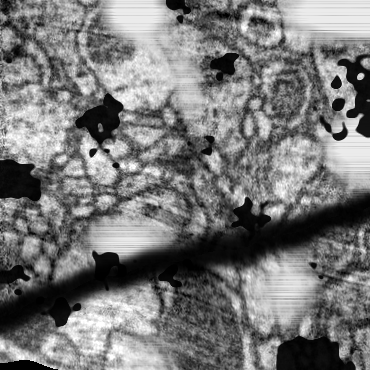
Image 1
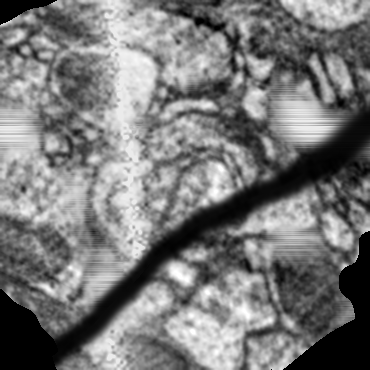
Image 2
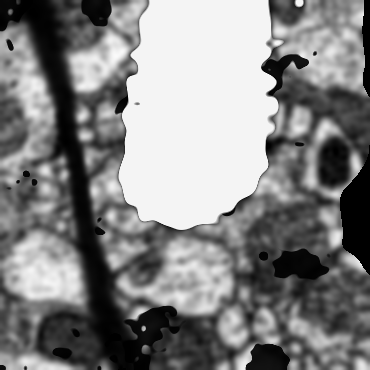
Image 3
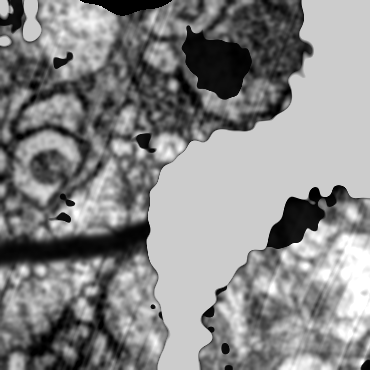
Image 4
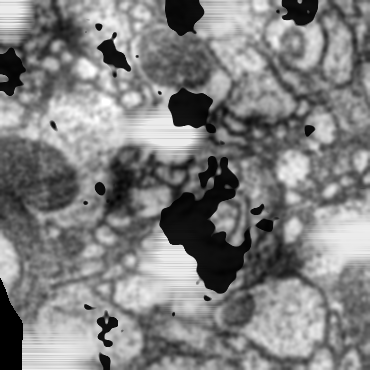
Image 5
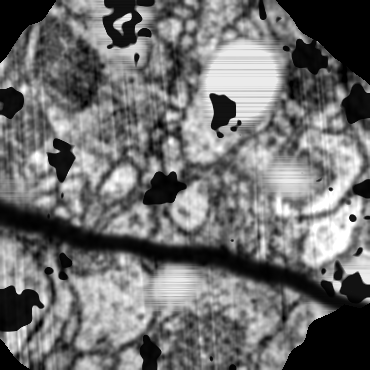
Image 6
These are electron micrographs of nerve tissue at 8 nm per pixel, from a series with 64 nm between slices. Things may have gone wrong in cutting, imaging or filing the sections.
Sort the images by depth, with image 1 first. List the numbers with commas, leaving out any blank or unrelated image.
1, 2, 3, 5, 4, 6

